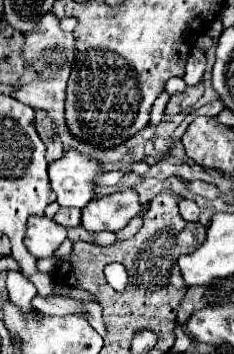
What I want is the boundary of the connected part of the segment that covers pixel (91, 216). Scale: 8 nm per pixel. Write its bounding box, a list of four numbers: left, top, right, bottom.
[81,189,141,231]

